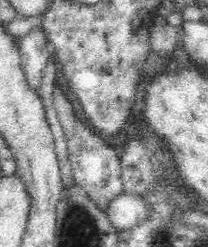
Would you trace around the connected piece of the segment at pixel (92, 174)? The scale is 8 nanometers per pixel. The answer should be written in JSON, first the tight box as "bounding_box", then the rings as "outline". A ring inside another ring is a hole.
{"bounding_box":[52,69,122,209],"outline":[[[63,69],[56,73],[56,79],[52,81],[52,107],[56,111],[60,127],[64,132],[64,141],[66,141],[66,161],[70,162],[72,168],[72,177],[78,182],[94,200],[98,200],[100,208],[105,209],[105,201],[115,193],[122,191],[121,186],[121,157],[118,157],[116,149],[110,146],[87,119],[78,113],[74,101],[68,96],[66,91],[65,75]]]}

